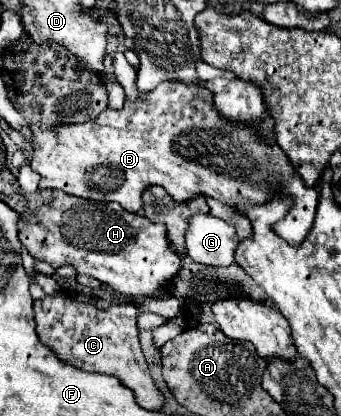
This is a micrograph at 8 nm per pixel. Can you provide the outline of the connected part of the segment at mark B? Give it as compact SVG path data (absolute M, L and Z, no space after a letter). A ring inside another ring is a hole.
M163 82L157 90L143 94L137 102L127 102L123 110L107 108L97 116L97 120L85 124L29 124L33 134L29 140L33 158L29 164L37 174L41 174L39 188L57 188L87 200L119 202L129 212L137 212L141 208L141 192L151 184L165 186L177 202L185 202L195 196L211 196L237 208L239 212L245 212L245 206L249 204L269 200L277 188L283 188L283 192L293 196L293 208L273 226L273 230L289 244L301 244L313 224L319 194L315 188L305 188L285 152L271 142L269 136L273 124L273 120L265 120L259 128L239 128L217 114L209 90L197 84L187 86L183 82Z

